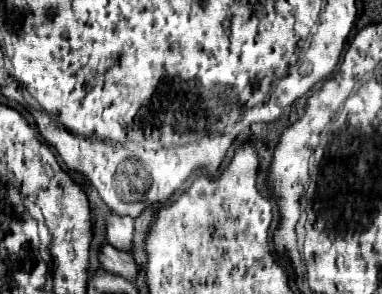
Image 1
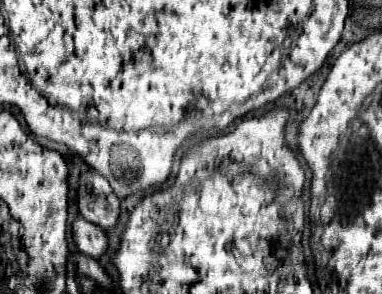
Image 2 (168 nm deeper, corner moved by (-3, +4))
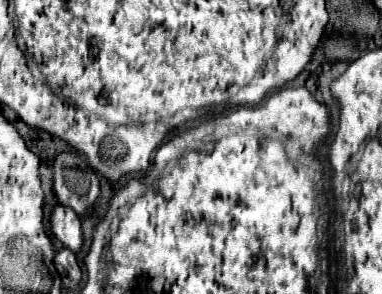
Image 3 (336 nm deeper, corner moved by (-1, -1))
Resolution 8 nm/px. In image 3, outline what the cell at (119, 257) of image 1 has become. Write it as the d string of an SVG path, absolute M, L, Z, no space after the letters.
M55 204L51 210L51 226L49 226L51 234L63 242L65 248L77 252L83 244L83 236L81 236L81 220L79 216L63 206L63 204Z

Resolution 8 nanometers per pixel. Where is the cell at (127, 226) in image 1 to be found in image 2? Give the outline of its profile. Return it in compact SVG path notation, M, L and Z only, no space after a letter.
M95 171L79 181L79 211L85 219L109 231L117 225L121 215L121 203L113 195L105 177Z

